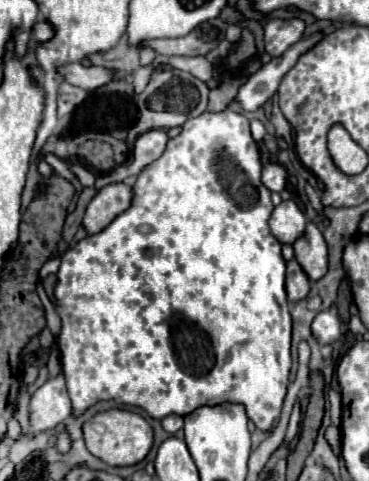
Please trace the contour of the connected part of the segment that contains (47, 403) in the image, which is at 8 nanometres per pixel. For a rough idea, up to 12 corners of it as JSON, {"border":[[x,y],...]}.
{"border":[[64,374],[40,386],[30,400],[30,436],[72,414]]}

